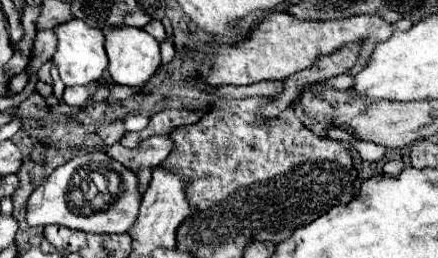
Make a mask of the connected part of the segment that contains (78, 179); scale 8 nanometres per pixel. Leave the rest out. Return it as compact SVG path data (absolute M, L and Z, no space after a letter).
M92 151L86 155L78 155L58 167L44 183L30 195L26 201L26 223L30 227L46 227L46 225L62 225L68 229L84 231L84 233L126 233L138 215L142 195L138 193L138 179L136 175L120 165L118 161L110 159L104 151Z

